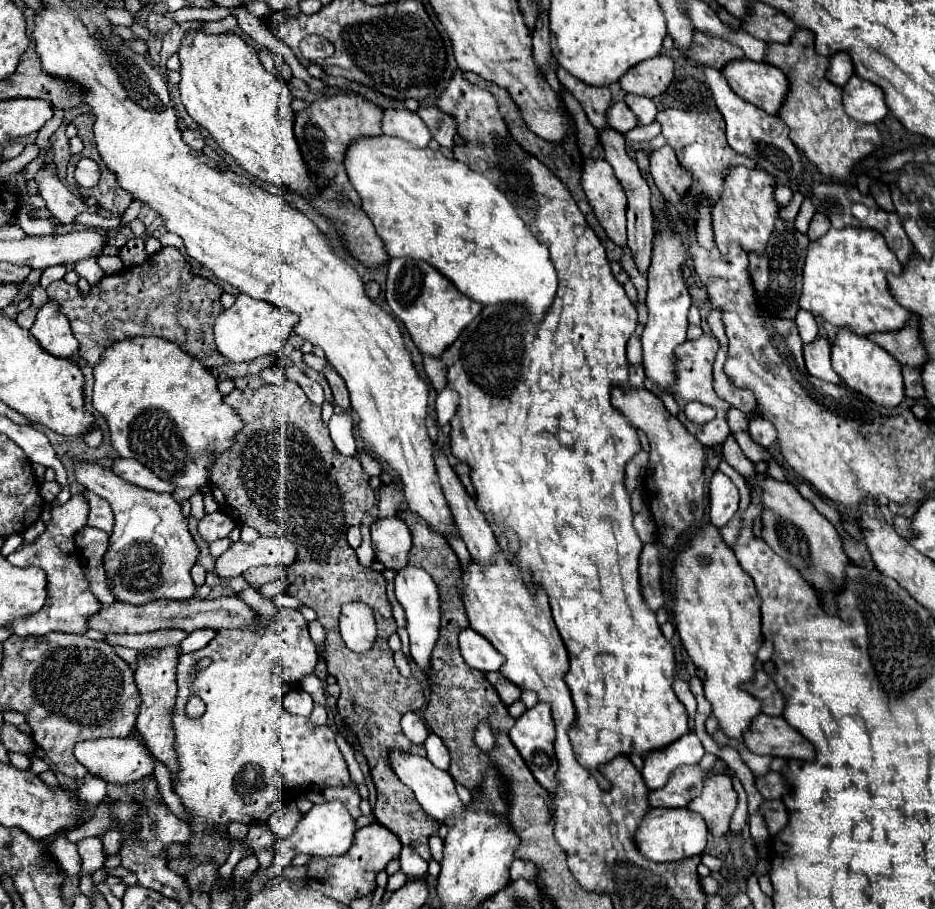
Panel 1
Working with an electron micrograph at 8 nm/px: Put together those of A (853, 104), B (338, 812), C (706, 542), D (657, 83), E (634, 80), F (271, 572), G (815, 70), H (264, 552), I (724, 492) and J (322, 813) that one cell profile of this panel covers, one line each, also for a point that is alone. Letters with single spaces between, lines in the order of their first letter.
A
B J
C
D E
F
G
H
I

